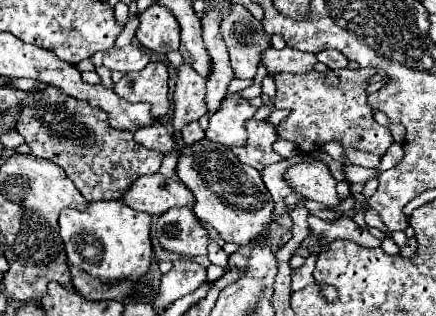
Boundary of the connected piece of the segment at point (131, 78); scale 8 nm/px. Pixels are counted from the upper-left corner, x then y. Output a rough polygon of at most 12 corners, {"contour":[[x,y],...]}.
{"contour":[[161,61],[125,73],[113,91],[145,101],[155,119],[167,115],[169,75]]}

